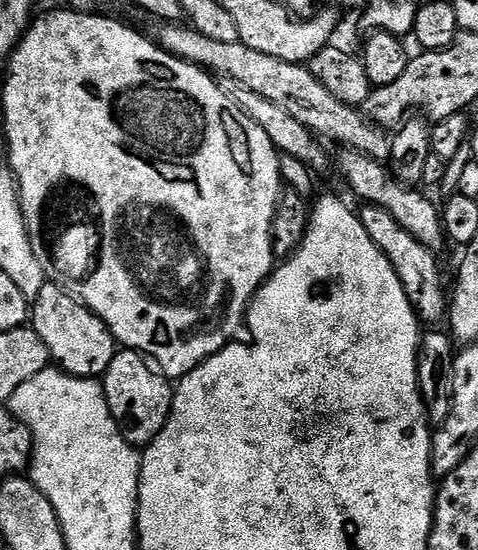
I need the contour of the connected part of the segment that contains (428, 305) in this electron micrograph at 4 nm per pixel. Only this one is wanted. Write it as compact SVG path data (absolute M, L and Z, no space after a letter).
M369 205L361 209L363 211L360 211L360 218L368 237L372 237L372 241L381 249L384 257L388 257L392 269L396 269L396 277L400 285L404 285L404 293L408 293L408 301L419 320L423 324L430 323L426 325L441 324L438 322L441 319L443 322L448 315L448 293L442 289L442 277L438 269L439 256L424 245L420 245L420 241L416 241L416 237L412 237L408 229L399 225L396 217L392 217L392 213Z

